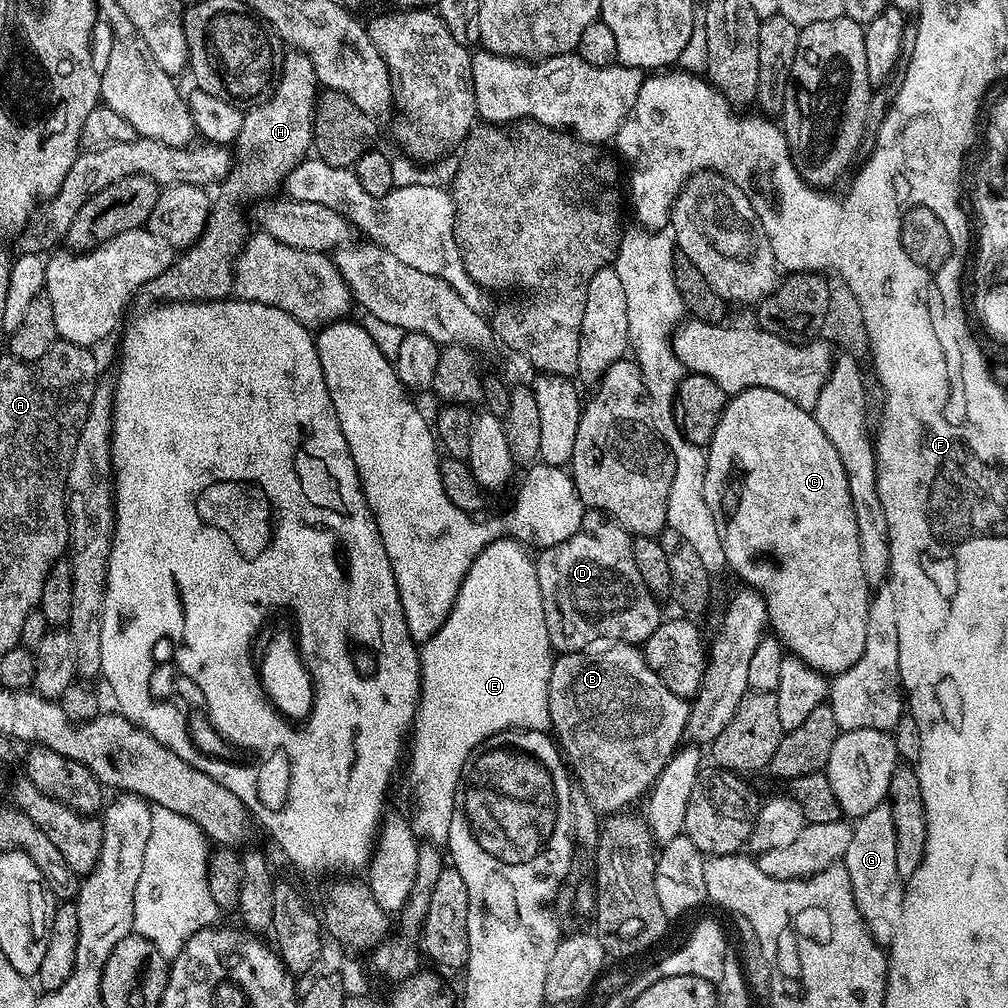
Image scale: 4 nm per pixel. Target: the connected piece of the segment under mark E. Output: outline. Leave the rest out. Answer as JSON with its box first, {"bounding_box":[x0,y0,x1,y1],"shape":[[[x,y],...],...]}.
{"bounding_box":[410,538,554,848],"shape":[[[511,538],[485,545],[472,559],[446,622],[419,649],[420,705],[410,733],[414,798],[410,823],[417,839],[433,847],[442,848],[448,843],[456,787],[473,750],[495,732],[548,732],[552,727],[548,683],[554,649],[546,630],[536,561],[531,555],[528,557],[528,552],[524,544]]]}

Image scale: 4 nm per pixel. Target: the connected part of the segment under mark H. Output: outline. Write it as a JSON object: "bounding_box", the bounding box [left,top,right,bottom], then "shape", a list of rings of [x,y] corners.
{"bounding_box":[142,50,318,302],"shape":[[[288,50],[288,53],[283,53],[282,59],[278,64],[278,79],[273,87],[272,92],[268,96],[267,100],[261,102],[261,104],[251,105],[244,112],[244,121],[242,122],[241,133],[238,134],[235,147],[240,147],[240,153],[237,151],[234,156],[234,163],[232,165],[231,170],[228,171],[228,177],[222,182],[222,189],[224,188],[224,196],[228,200],[220,200],[215,201],[214,207],[209,211],[208,214],[208,224],[204,228],[204,232],[201,234],[199,240],[196,241],[195,244],[192,245],[191,248],[185,248],[183,251],[179,253],[180,256],[177,258],[169,259],[168,264],[165,268],[161,268],[160,273],[152,279],[149,284],[145,284],[142,292],[143,295],[149,296],[149,301],[152,302],[171,302],[173,300],[227,300],[229,297],[233,295],[234,289],[232,286],[232,282],[234,280],[234,262],[240,257],[241,252],[244,251],[244,245],[248,242],[248,237],[250,235],[250,229],[248,229],[248,224],[244,221],[244,216],[240,213],[240,203],[243,200],[256,200],[255,202],[263,201],[265,198],[271,197],[273,195],[272,192],[275,188],[279,189],[281,185],[283,185],[285,178],[290,174],[290,170],[294,170],[297,164],[300,163],[301,160],[305,159],[309,155],[310,149],[313,147],[314,141],[312,138],[312,120],[316,117],[316,105],[318,103],[318,91],[316,92],[316,88],[318,89],[318,81],[316,79],[316,74],[314,72],[314,62],[310,62],[310,58],[306,54],[302,54],[301,52],[295,50]]]}

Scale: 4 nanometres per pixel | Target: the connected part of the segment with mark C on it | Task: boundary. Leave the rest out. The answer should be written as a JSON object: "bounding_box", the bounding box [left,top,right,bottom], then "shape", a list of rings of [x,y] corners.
{"bounding_box":[706,388,870,674],"shape":[[[748,388],[745,392],[735,393],[729,399],[727,406],[722,410],[722,418],[718,418],[718,426],[714,426],[714,434],[706,451],[706,506],[710,506],[710,514],[714,514],[714,522],[718,526],[718,538],[722,542],[725,565],[729,569],[732,567],[744,579],[741,581],[745,585],[755,588],[763,595],[771,631],[791,655],[797,656],[814,670],[825,674],[844,672],[854,662],[858,662],[858,658],[866,650],[866,614],[870,599],[870,581],[866,574],[862,574],[858,522],[854,518],[850,486],[846,482],[846,470],[842,470],[842,458],[838,458],[838,450],[834,450],[830,438],[822,434],[822,426],[818,426],[815,415],[809,409],[790,402],[790,398],[786,398],[786,394],[778,394],[778,390]]]}

